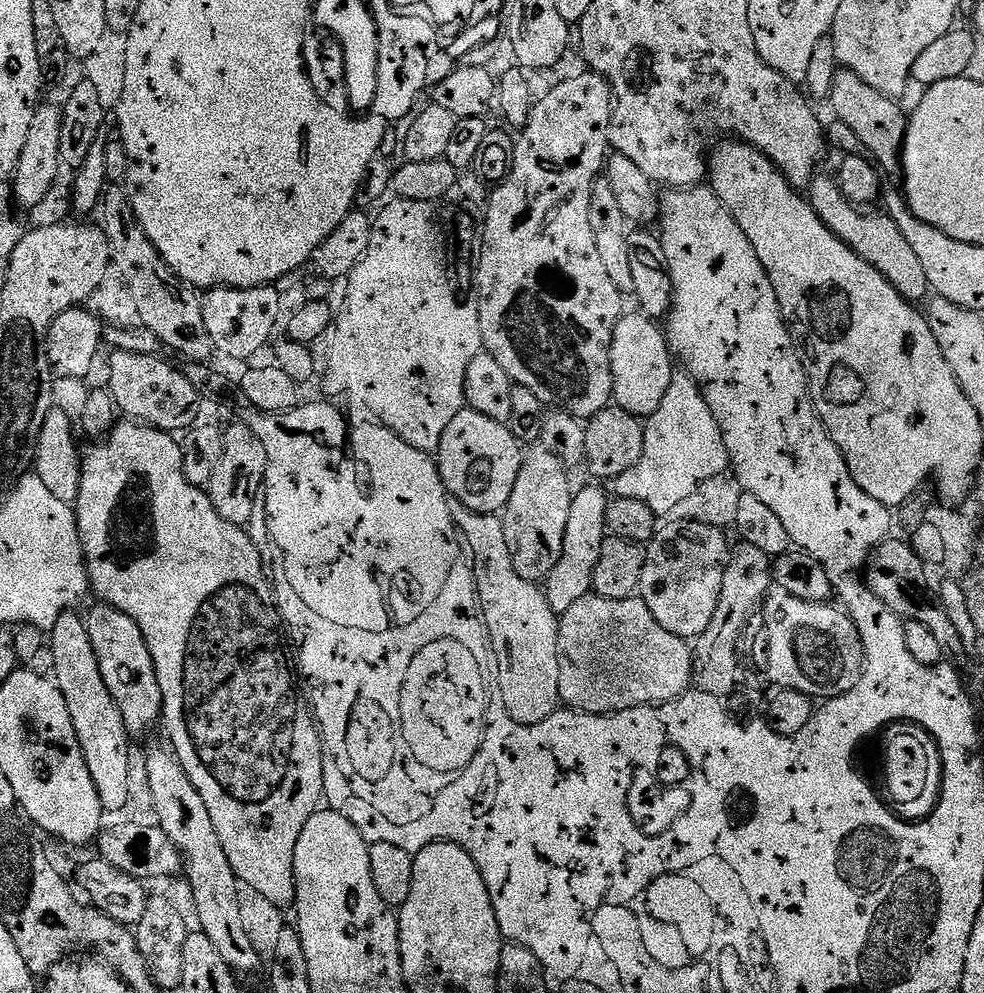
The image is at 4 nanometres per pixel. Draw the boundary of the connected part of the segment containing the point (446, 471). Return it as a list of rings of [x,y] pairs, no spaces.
[[[467,406],[458,414],[454,414],[450,426],[446,426],[438,453],[440,477],[447,495],[462,502],[471,512],[489,514],[503,513],[504,507],[510,502],[510,494],[514,494],[514,482],[518,482],[521,459],[522,445],[514,438],[514,434],[509,430],[507,424],[498,422],[494,418],[486,418],[486,414],[478,414]]]

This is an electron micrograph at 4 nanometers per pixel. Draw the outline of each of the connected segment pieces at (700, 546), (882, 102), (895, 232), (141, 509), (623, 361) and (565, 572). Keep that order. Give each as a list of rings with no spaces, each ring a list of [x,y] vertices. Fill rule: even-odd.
[[[668,522],[646,545],[639,599],[650,606],[658,626],[692,642],[710,626],[722,594],[722,578],[728,565],[730,543],[723,531],[702,522]]]
[[[847,70],[837,72],[827,99],[832,102],[831,115],[846,122],[846,126],[850,126],[850,130],[858,134],[865,153],[871,157],[877,169],[885,177],[899,177],[902,172],[904,139],[908,129],[908,116],[896,105],[899,103],[893,97],[874,90],[874,86],[866,86],[862,78]]]
[[[817,175],[808,185],[806,196],[827,228],[854,254],[863,258],[874,270],[878,270],[878,274],[882,274],[882,278],[886,278],[886,282],[890,282],[890,286],[894,286],[894,290],[898,290],[898,294],[904,296],[905,300],[920,302],[924,295],[929,295],[926,273],[922,271],[914,250],[908,245],[902,230],[898,230],[891,216],[883,211],[872,212],[876,210],[865,210],[851,204],[831,175]]]
[[[132,422],[132,430],[124,430],[116,438],[106,439],[110,441],[106,450],[103,442],[96,442],[92,444],[93,448],[89,452],[83,453],[80,489],[74,505],[91,591],[97,596],[97,601],[107,604],[110,608],[122,610],[122,614],[138,622],[138,630],[142,630],[142,638],[150,650],[150,658],[154,658],[154,670],[158,674],[158,686],[162,690],[162,728],[168,731],[167,743],[186,770],[190,782],[194,782],[194,790],[202,794],[202,802],[206,802],[206,810],[210,810],[210,822],[214,822],[214,830],[218,830],[218,842],[222,842],[222,850],[226,850],[226,858],[230,858],[230,866],[237,881],[252,886],[262,894],[262,898],[272,902],[274,906],[283,910],[291,909],[296,902],[294,850],[298,846],[298,838],[302,838],[306,822],[310,822],[310,818],[322,804],[324,748],[320,745],[320,734],[311,711],[302,703],[301,693],[300,696],[296,693],[298,680],[294,675],[290,652],[288,654],[286,649],[280,648],[282,621],[276,607],[273,585],[264,573],[261,549],[248,537],[247,531],[241,525],[226,522],[218,514],[218,510],[214,510],[214,502],[201,485],[188,481],[182,470],[180,440],[175,435],[149,427],[146,430],[134,430]]]
[[[625,314],[616,324],[610,346],[612,363],[612,394],[615,407],[626,410],[637,418],[647,418],[658,410],[662,397],[674,375],[674,357],[668,346],[668,337],[655,319],[643,314]]]
[[[584,488],[575,493],[570,506],[570,518],[566,521],[566,538],[562,546],[562,554],[558,558],[558,566],[543,581],[542,591],[557,614],[563,614],[578,602],[578,598],[592,592],[594,566],[598,566],[600,543],[606,539],[606,510],[609,497],[604,497],[600,488]]]

